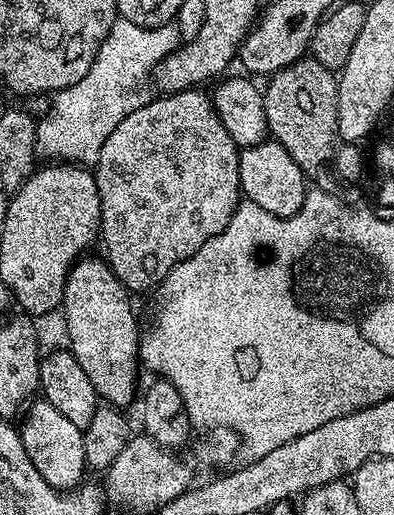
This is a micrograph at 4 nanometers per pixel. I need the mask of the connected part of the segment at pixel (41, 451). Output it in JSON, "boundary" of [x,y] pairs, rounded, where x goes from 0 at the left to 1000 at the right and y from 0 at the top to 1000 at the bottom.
{"boundary":[[[109,773],[86,775],[71,786],[53,819],[48,837],[58,874],[69,874],[69,889],[89,897],[89,913],[99,913],[99,920],[109,920],[109,930],[129,944],[157,951],[193,950],[218,930],[216,917],[221,918],[211,882],[213,837],[190,827],[190,819],[150,804],[150,796],[140,796],[140,788]]]}

